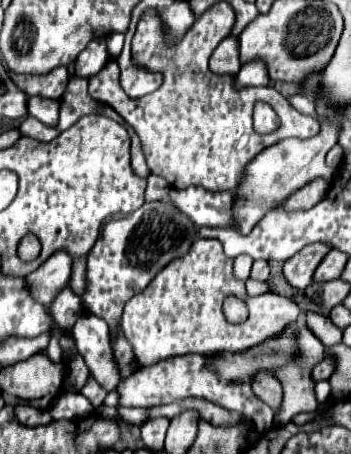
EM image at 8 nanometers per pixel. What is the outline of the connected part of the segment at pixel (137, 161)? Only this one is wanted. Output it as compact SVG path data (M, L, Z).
M129 127L129 137L131 137L131 167L133 171L147 179L149 177L149 169L145 165L145 159L143 159L143 151L141 151L141 143L139 143L139 137L135 135L135 131Z

